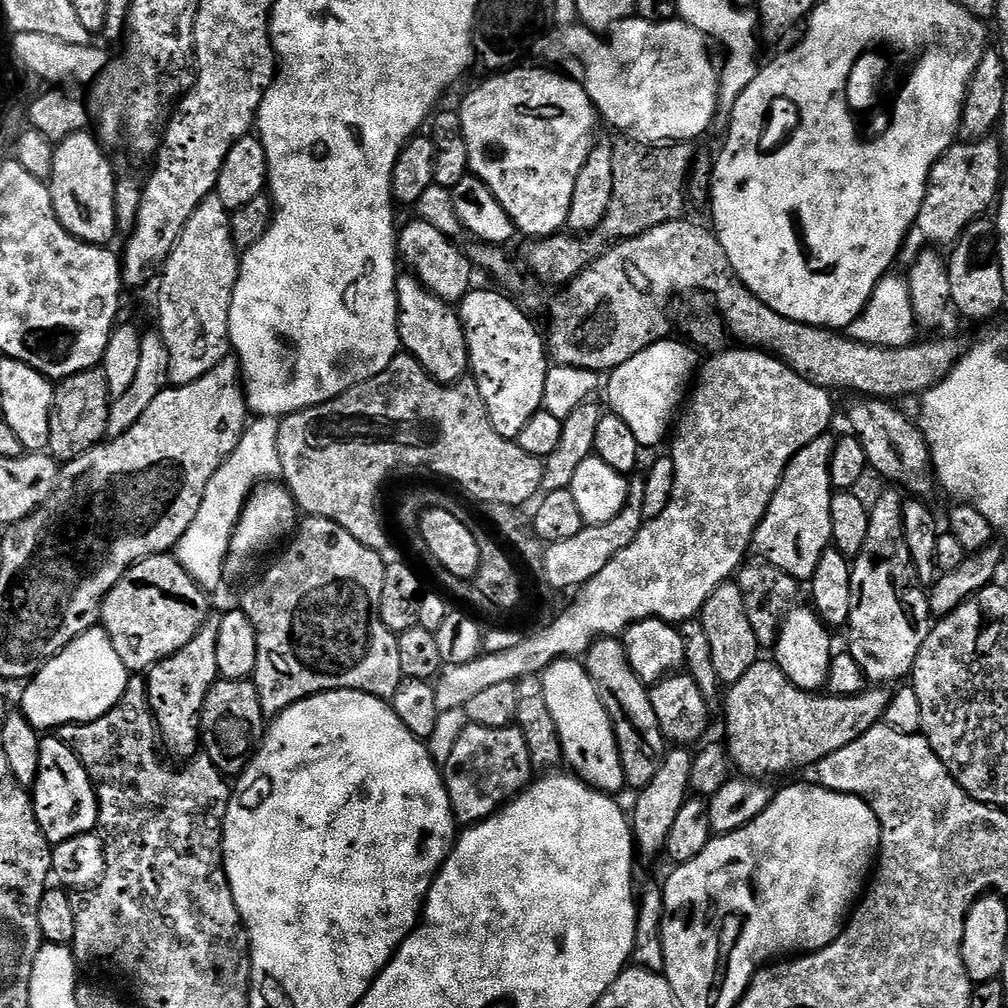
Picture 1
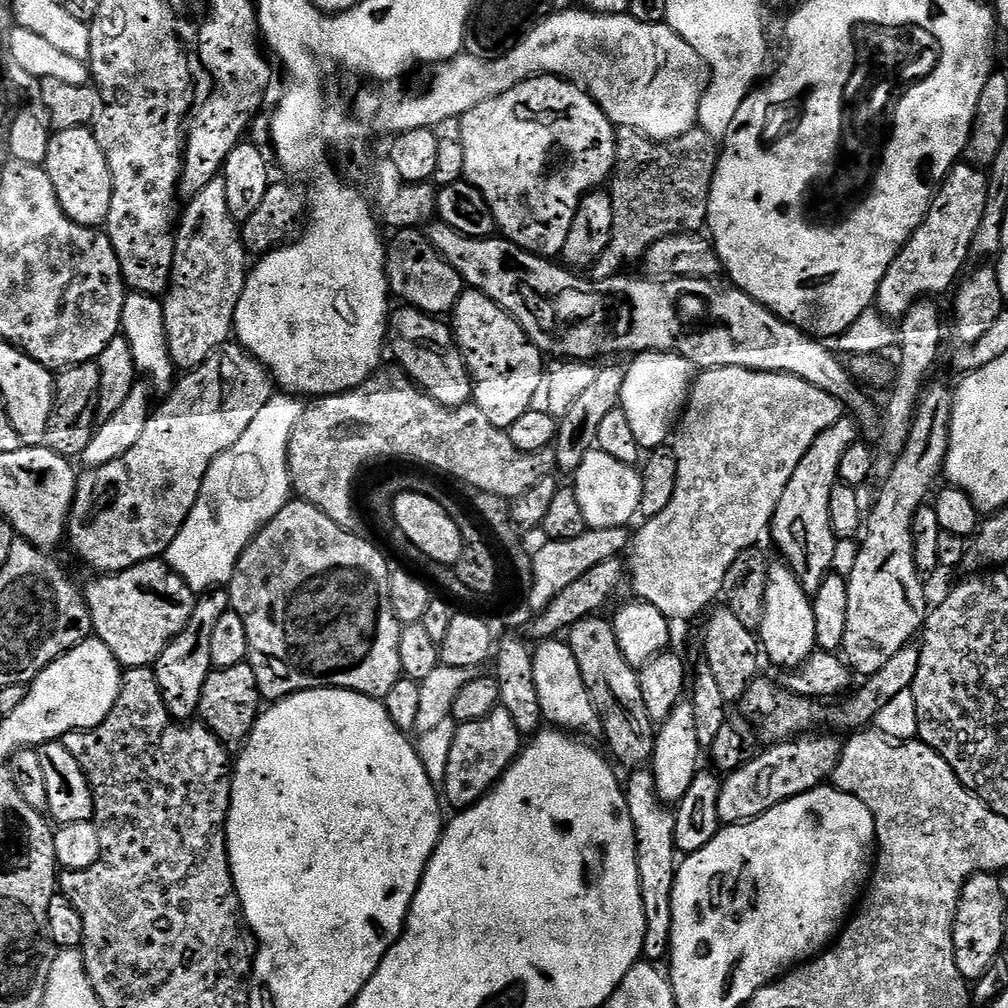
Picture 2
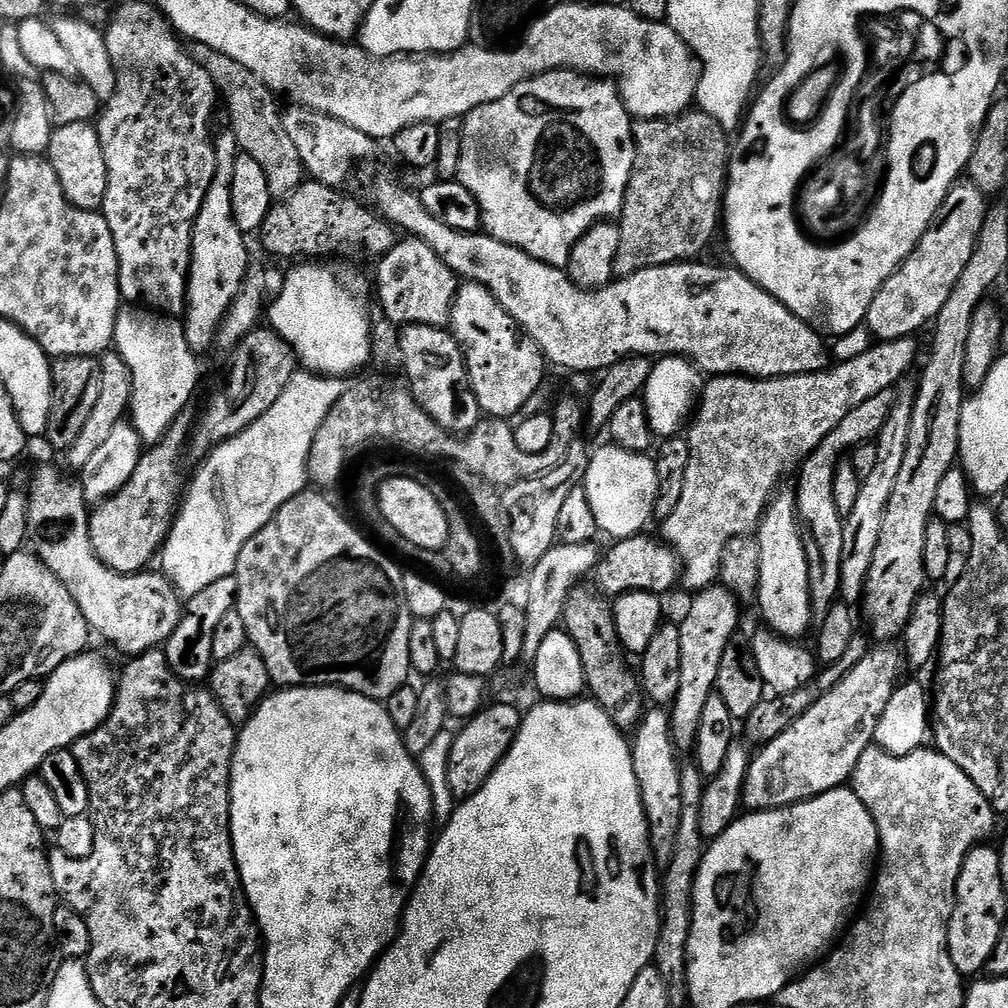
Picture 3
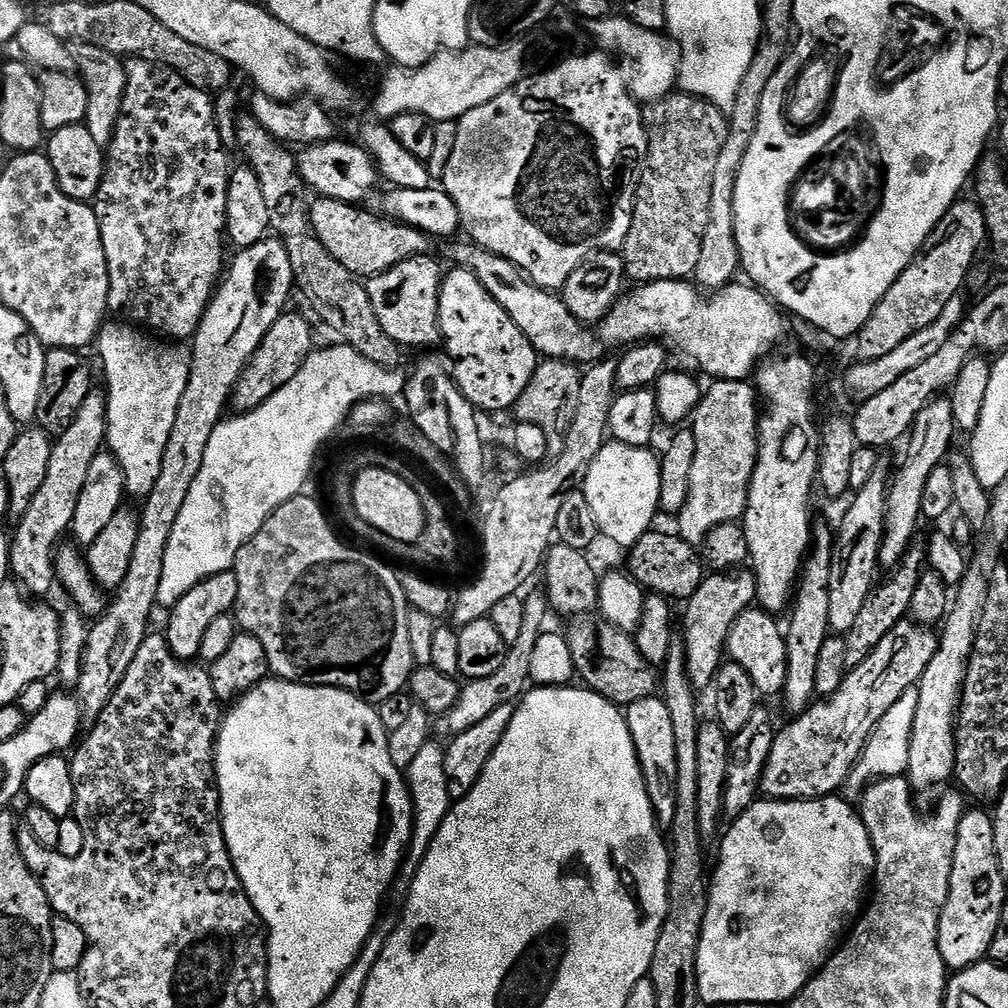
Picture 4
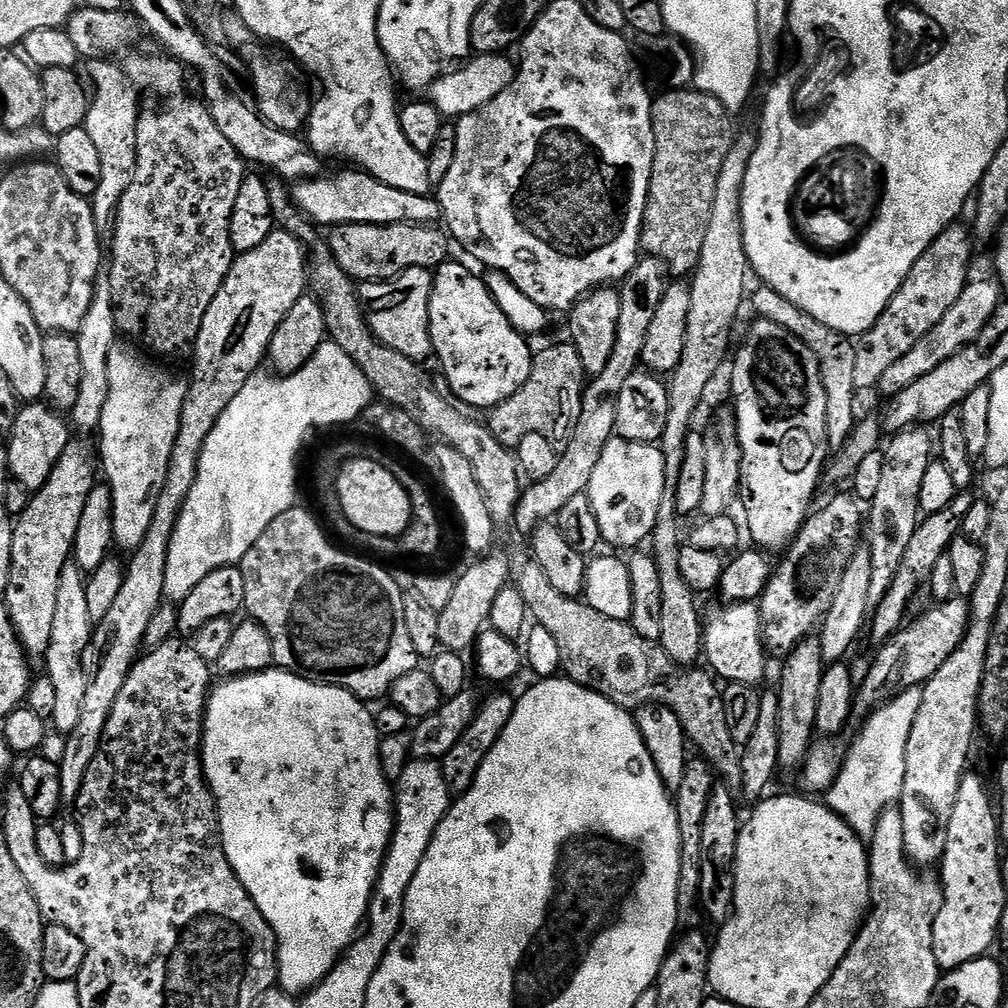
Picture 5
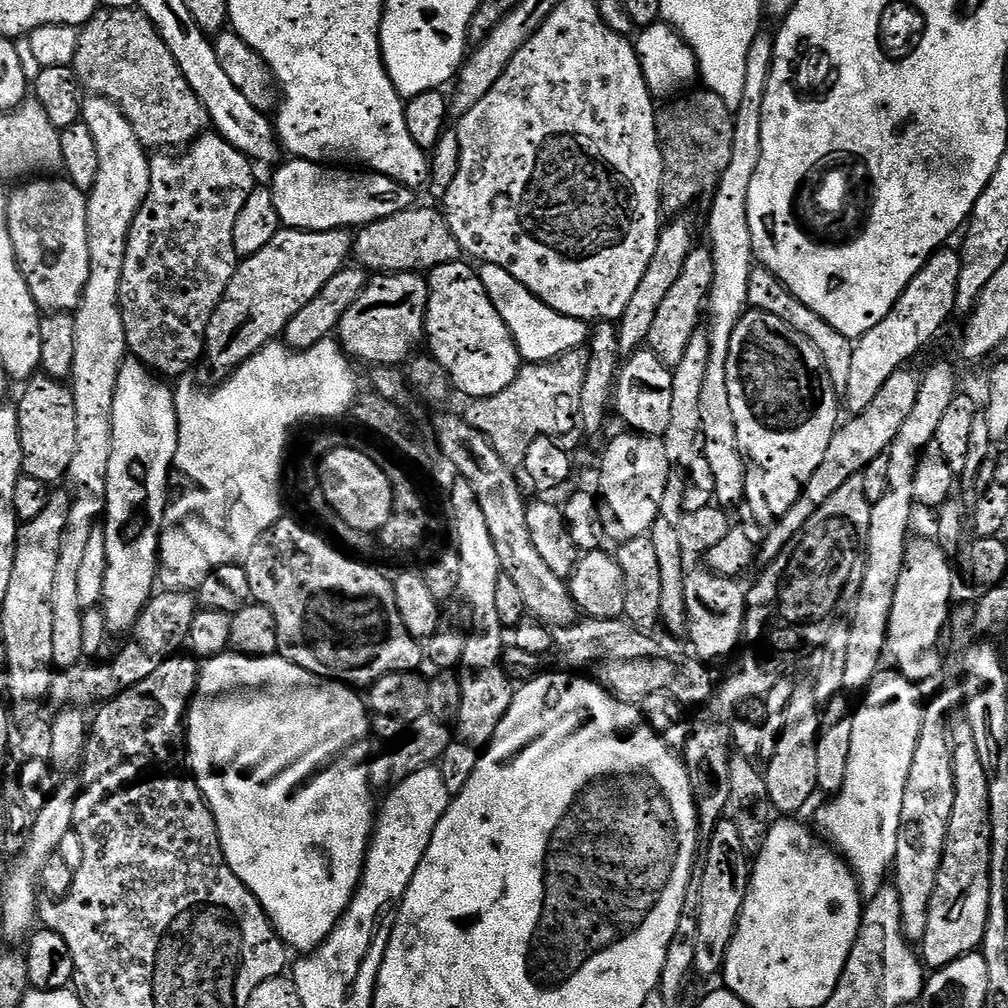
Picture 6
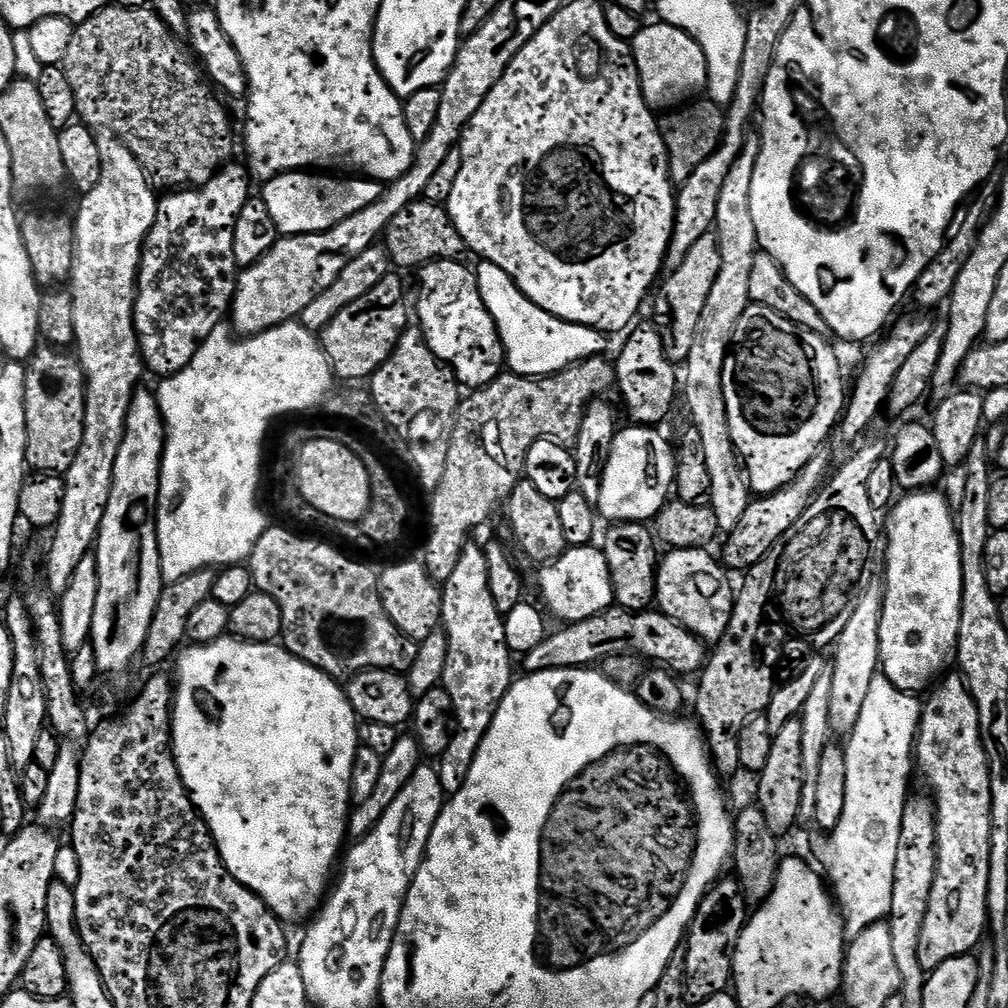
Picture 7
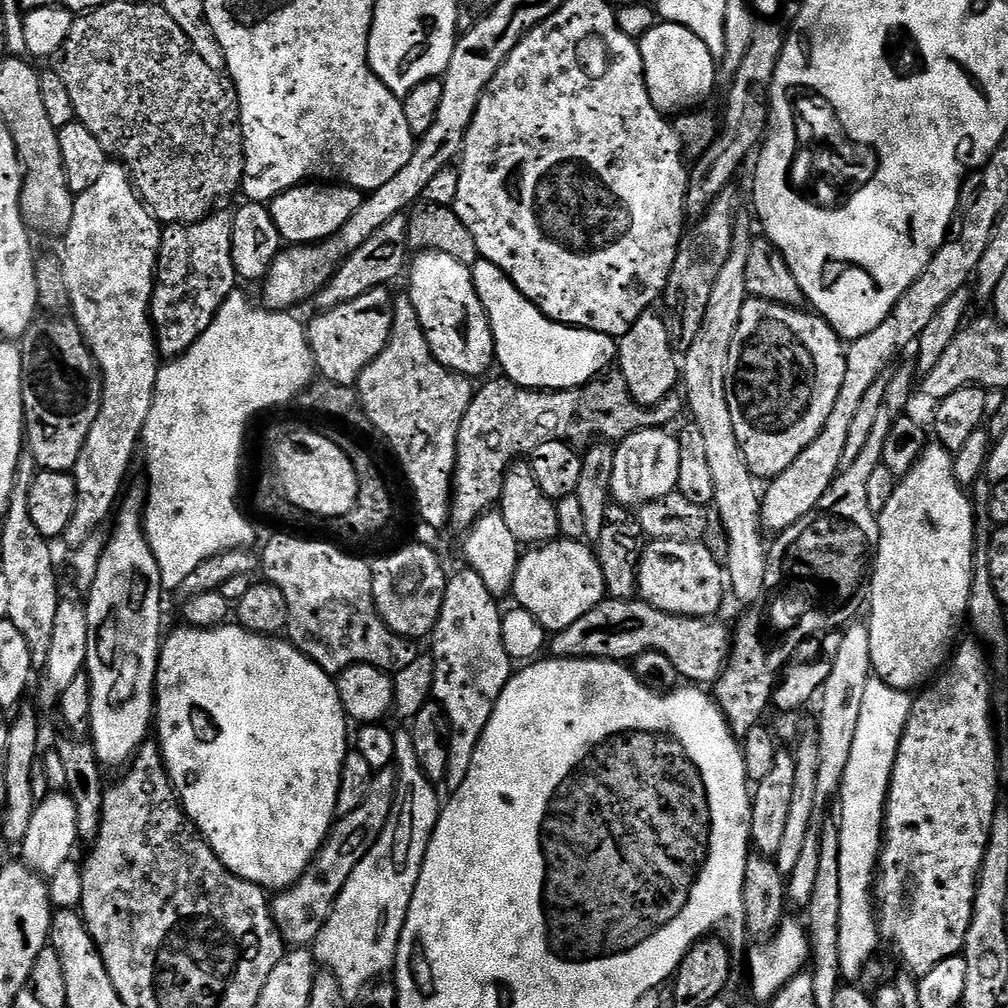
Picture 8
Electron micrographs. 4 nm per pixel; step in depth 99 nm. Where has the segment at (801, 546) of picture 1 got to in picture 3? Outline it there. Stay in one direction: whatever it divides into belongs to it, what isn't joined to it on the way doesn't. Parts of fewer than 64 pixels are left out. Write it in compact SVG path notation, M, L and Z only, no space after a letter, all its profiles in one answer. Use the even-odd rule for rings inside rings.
M891 388L882 390L882 394L874 394L862 406L854 406L842 422L808 455L808 459L799 465L800 481L794 485L796 493L796 515L802 529L800 537L806 550L808 563L808 590L812 603L812 615L823 618L833 604L837 603L840 594L840 567L842 566L842 534L844 522L834 506L834 478L836 469L842 462L840 455L851 453L859 444L875 441L877 434L886 426L886 418L896 401L896 392Z

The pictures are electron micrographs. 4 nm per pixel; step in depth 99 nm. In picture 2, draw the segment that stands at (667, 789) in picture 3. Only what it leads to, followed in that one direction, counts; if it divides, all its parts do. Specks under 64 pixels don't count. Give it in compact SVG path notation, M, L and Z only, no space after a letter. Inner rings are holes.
M647 767L635 769L626 780L624 797L634 822L638 876L642 890L642 908L646 914L646 938L644 939L645 961L667 961L670 956L670 930L674 922L672 895L678 867L676 851L676 813L658 798L655 778Z

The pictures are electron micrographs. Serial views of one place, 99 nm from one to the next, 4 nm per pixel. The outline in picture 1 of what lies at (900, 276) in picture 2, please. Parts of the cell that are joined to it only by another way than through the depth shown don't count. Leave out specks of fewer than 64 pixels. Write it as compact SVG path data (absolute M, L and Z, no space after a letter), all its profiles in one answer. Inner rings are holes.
M989 138L986 140L974 140L971 142L957 142L942 154L942 158L932 168L932 173L928 175L928 189L926 198L922 202L922 210L918 210L918 218L908 232L908 237L904 240L904 245L900 247L898 257L899 263L904 266L915 264L921 252L929 246L940 246L945 244L951 246L955 244L957 238L970 226L970 222L981 219L988 207L997 203L1002 181L1000 175L1004 172L1004 158L1000 154L1002 145L999 139Z

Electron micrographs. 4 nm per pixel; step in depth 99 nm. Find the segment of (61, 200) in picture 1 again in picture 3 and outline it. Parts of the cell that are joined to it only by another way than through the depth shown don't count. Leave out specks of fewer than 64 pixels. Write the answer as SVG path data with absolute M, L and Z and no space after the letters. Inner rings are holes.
M74 122L70 126L57 127L50 138L46 159L51 164L54 174L58 174L58 182L72 205L80 208L83 212L103 209L104 195L106 194L106 154L102 154L102 142L91 123Z

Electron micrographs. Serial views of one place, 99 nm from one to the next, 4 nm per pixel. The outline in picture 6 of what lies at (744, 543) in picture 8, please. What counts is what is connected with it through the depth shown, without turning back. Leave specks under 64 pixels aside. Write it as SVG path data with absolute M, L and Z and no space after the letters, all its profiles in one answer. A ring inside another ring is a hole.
M746 86L742 90L742 106L734 110L734 150L730 150L730 166L720 176L715 192L710 197L712 209L708 212L708 240L712 261L714 262L714 282L706 305L707 315L712 315L712 325L706 328L710 338L710 366L706 366L706 379L702 382L701 413L702 426L700 435L704 442L704 453L710 461L710 471L714 473L715 503L720 506L741 503L744 500L744 459L738 450L738 434L734 430L734 410L730 410L730 386L726 382L726 362L730 350L730 338L734 334L734 326L744 317L748 308L746 286L750 286L750 274L754 267L754 253L750 238L750 218L748 217L748 199L750 198L750 181L754 178L754 170L758 170L758 158L762 158L762 130L758 130L758 114L764 114L764 99L768 86ZM744 118L756 120L756 132L742 132Z

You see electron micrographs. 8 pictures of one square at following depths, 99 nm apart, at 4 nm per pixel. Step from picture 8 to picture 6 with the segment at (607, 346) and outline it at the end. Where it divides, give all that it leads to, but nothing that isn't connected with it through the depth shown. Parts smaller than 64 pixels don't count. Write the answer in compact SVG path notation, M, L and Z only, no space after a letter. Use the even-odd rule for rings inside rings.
M481 263L478 271L490 302L510 330L516 349L520 351L521 361L540 364L544 360L553 360L556 356L587 345L590 328L585 321L558 314L553 308L543 304L526 286L522 286L522 282L502 270L502 266Z

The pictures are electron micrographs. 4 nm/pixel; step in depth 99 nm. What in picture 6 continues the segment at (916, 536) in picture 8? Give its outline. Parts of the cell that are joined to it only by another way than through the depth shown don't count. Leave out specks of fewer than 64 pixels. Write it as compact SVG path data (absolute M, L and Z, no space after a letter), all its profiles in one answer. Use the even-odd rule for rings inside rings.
M913 539L908 545L904 559L902 578L898 578L898 590L894 590L894 606L890 610L887 651L896 659L895 667L901 676L913 682L932 680L940 672L944 660L936 647L940 644L940 635L946 632L950 624L950 613L953 611L952 600L952 564L953 561L943 552L935 539Z

